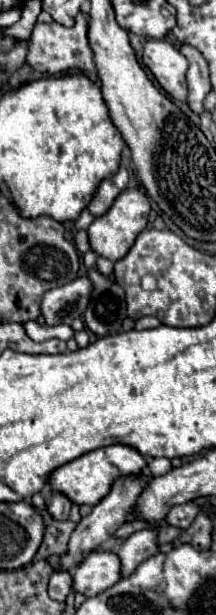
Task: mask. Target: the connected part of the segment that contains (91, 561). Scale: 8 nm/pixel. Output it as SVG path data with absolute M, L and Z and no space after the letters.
M91 551L73 571L73 591L95 597L121 579L119 557L111 551Z

